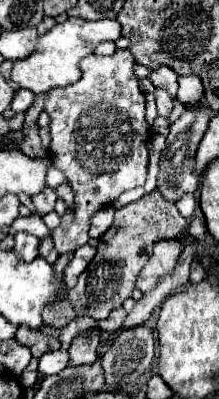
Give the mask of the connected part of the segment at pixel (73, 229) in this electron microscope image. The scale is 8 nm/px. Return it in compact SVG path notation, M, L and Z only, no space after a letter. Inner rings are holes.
M118 49L110 57L90 55L80 61L80 69L82 69L82 79L74 85L48 91L48 99L44 105L44 111L50 115L50 135L52 135L48 155L54 161L54 167L58 167L66 175L70 187L76 193L74 215L62 215L62 223L52 231L52 239L58 255L72 253L78 247L86 245L90 217L98 209L118 199L120 193L144 185L148 175L148 143L152 139L152 133L144 119L146 101L144 101L144 93L138 87L138 79L134 75L132 53L128 49ZM54 101L94 101L94 105L82 105L82 109L78 109L78 121L74 121L74 141L70 141L70 105L54 105Z

